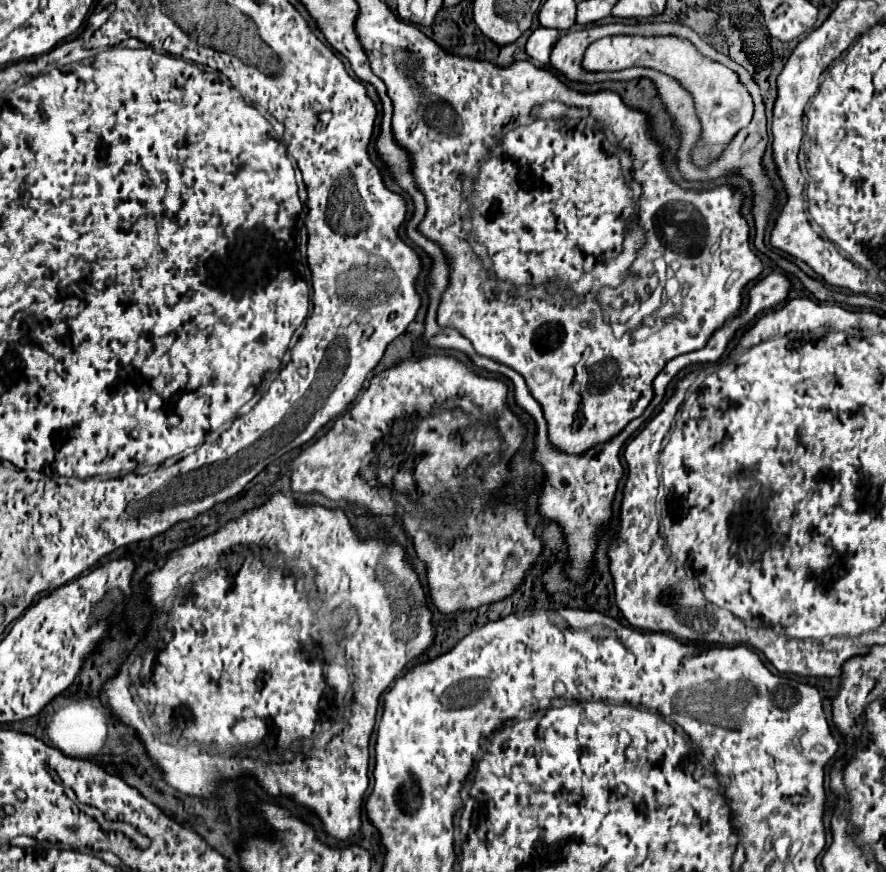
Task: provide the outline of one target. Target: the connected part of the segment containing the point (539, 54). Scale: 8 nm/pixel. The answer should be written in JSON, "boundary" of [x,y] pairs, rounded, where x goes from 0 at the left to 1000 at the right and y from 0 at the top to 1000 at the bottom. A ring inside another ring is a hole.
{"boundary":[[[607,31],[607,33],[603,33],[600,40],[596,42],[594,61],[598,63],[600,70],[605,70],[605,72],[609,72],[609,75],[619,75],[621,58],[623,58],[628,45],[630,45],[630,36],[628,36],[628,33]]]}

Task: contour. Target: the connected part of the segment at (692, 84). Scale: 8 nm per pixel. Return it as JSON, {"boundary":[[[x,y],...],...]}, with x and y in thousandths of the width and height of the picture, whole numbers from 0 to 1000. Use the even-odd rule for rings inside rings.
{"boundary":[[[693,40],[693,42],[679,42],[677,47],[670,47],[661,61],[659,61],[659,79],[664,81],[698,81],[707,77],[736,77],[752,86],[758,86],[765,91],[783,111],[788,134],[792,139],[792,162],[788,164],[788,171],[783,173],[786,189],[799,189],[804,182],[808,182],[817,166],[849,139],[851,118],[835,97],[835,91],[826,79],[819,75],[813,75],[810,70],[804,70],[801,65],[795,65],[781,47],[772,47],[772,42],[758,42],[758,40]]]}

